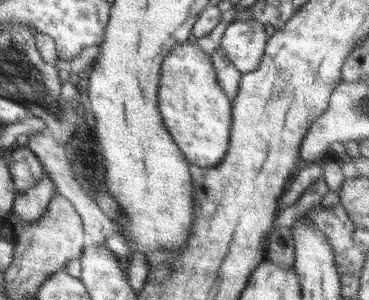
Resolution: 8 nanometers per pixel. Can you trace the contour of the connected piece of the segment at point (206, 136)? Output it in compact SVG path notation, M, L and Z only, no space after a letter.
M197 43L175 45L161 63L159 114L186 160L199 169L219 164L229 148L232 101L217 82L210 55Z

